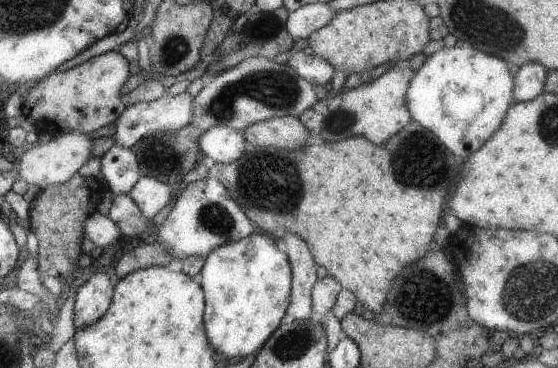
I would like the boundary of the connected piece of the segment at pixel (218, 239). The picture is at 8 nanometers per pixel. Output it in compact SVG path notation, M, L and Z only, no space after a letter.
M204 178L191 182L176 198L176 205L162 224L154 227L152 237L158 240L165 251L170 250L175 257L206 257L218 246L238 241L252 233L251 218L234 201L218 178Z

